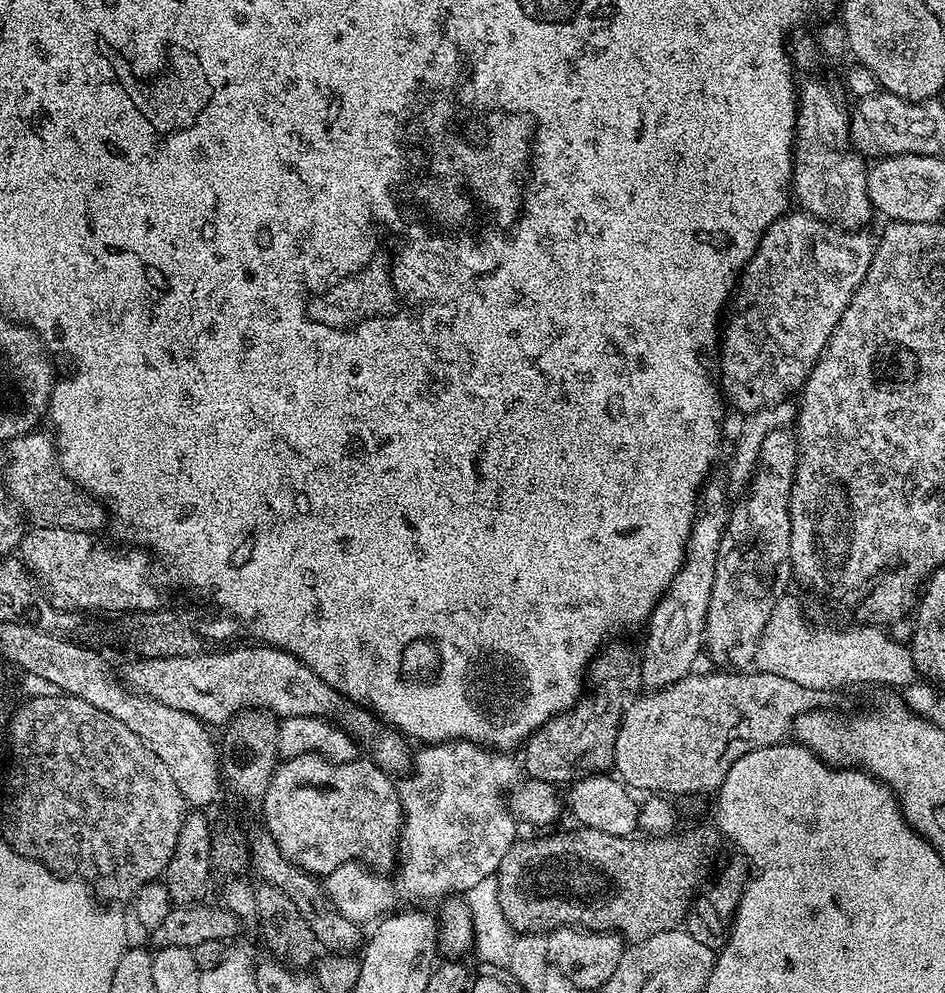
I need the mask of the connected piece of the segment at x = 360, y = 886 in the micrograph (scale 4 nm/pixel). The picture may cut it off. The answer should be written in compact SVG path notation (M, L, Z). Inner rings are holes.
M448 740L446 743L423 745L418 750L413 755L410 771L397 783L404 817L397 840L396 884L384 877L387 875L355 860L338 866L323 877L324 892L332 900L338 914L359 926L371 925L389 915L397 907L396 899L439 901L451 894L466 893L484 878L495 877L506 851L517 839L518 822L509 810L506 797L509 788L520 778L517 759L515 762L510 757L512 755L505 751L485 748L469 740Z

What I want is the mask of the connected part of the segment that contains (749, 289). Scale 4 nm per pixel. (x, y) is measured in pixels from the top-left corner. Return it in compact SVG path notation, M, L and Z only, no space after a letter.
M803 210L789 211L766 229L756 253L748 259L737 279L719 341L718 387L731 407L733 404L740 414L751 414L787 401L791 392L799 393L803 389L812 367L824 355L824 347L846 306L850 306L858 286L862 286L874 262L876 245L877 241L868 230L842 228Z

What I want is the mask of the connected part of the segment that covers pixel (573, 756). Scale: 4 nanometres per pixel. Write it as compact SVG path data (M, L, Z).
M605 643L592 658L586 673L586 691L572 708L567 708L523 741L523 771L533 780L555 786L569 785L581 776L604 774L613 767L616 730L624 710L641 691L640 656L628 644Z

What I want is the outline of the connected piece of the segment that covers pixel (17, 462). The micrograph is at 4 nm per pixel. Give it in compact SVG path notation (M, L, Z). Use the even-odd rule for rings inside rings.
M47 431L28 432L7 441L8 481L6 487L15 507L32 519L37 528L65 528L99 533L106 521L106 509L95 496L78 487L60 468L55 439ZM28 515L28 516L27 516Z

